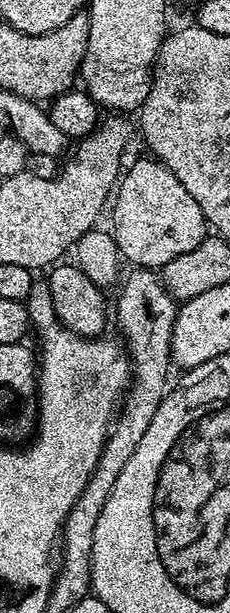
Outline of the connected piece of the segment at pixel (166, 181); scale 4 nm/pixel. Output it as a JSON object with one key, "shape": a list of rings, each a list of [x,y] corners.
{"shape":[[[145,157],[130,171],[127,169],[117,183],[112,198],[112,233],[119,255],[125,261],[127,258],[131,267],[157,271],[168,260],[176,260],[176,256],[184,256],[184,252],[192,252],[192,248],[199,246],[208,237],[208,223],[200,204],[188,196],[188,188],[176,180],[174,173],[153,157]]]}

